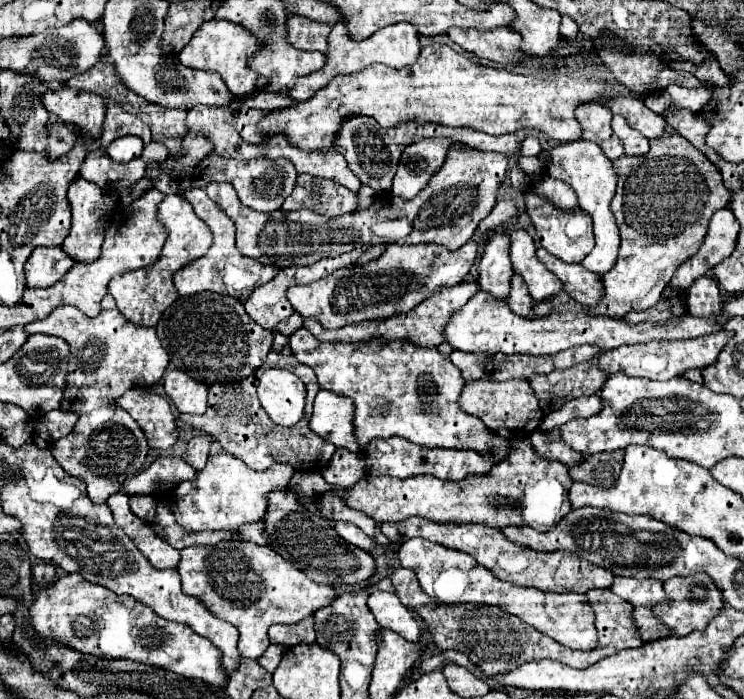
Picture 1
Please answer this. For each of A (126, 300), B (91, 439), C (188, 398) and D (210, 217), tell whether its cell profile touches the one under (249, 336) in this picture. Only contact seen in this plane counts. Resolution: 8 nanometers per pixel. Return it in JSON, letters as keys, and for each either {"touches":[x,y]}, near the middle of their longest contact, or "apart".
{"A":{"touches":[164,311]},"B":{"touches":[162,345]},"C":{"touches":[193,376]},"D":{"touches":[213,292]}}

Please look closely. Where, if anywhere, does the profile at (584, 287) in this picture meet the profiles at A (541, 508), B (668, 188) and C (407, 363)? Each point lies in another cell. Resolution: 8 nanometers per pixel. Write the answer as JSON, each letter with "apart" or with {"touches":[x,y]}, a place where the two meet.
{"A":"apart","B":{"touches":[601,294]},"C":"apart"}

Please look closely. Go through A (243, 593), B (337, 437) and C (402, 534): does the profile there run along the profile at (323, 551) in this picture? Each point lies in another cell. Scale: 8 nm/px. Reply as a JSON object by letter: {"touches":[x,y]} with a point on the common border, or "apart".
{"A":{"touches":[299,568]},"B":"apart","C":"apart"}

